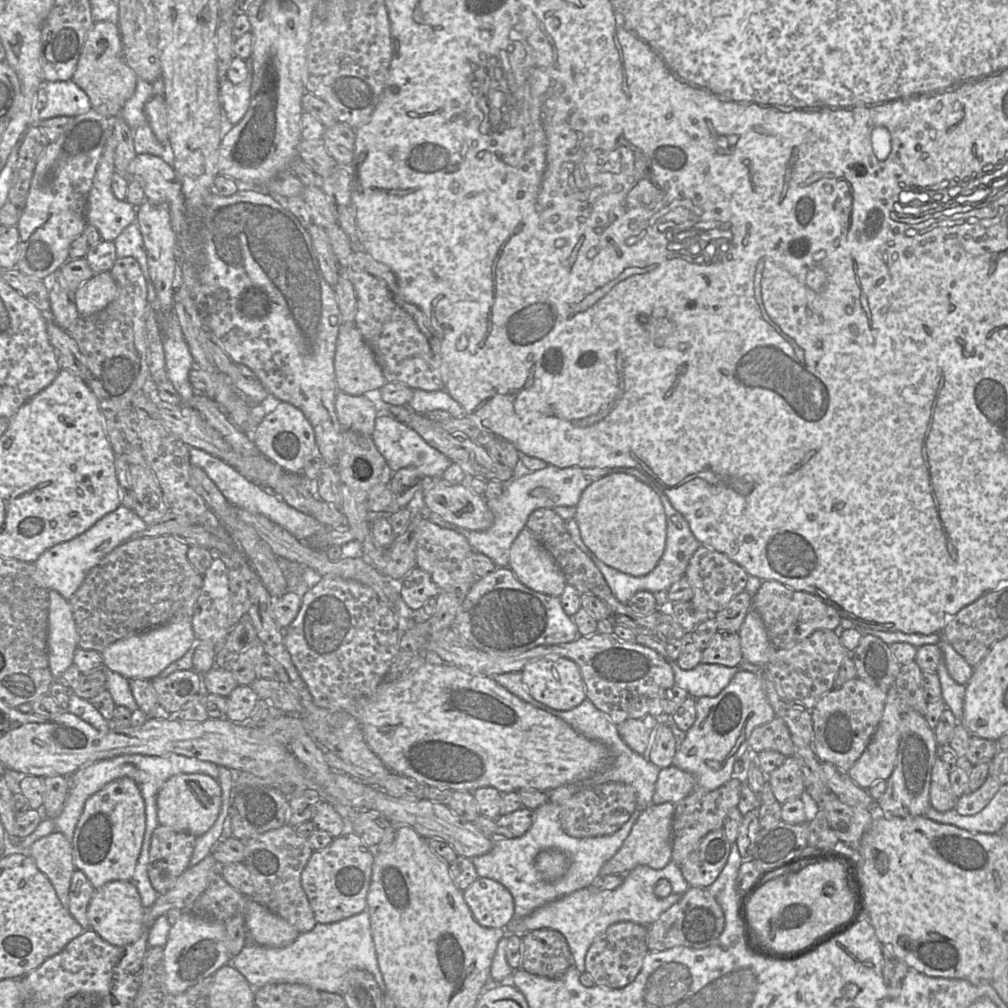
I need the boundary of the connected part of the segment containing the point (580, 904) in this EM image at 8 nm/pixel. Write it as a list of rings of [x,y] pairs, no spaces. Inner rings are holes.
[[[673,861],[658,870],[648,866],[637,866],[623,876],[623,882],[614,890],[598,891],[587,887],[575,891],[538,908],[524,918],[513,919],[505,927],[505,931],[519,936],[539,929],[558,931],[566,939],[572,956],[572,965],[582,974],[585,972],[585,956],[589,947],[609,926],[619,922],[632,922],[648,927],[671,905],[678,902],[689,887],[680,865]],[[662,878],[667,879],[672,887],[672,893],[665,898],[659,898],[654,893],[656,883]]]

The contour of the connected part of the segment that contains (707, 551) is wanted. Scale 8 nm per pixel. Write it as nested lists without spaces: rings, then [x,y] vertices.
[[[701,545],[692,555],[684,577],[693,591],[692,604],[714,615],[745,590],[749,574],[726,554]]]

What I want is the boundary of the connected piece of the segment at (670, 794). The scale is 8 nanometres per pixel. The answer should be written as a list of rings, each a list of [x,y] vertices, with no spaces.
[[[672,764],[660,768],[655,792],[652,797],[653,804],[670,802],[676,804],[687,797],[696,787],[695,777]]]

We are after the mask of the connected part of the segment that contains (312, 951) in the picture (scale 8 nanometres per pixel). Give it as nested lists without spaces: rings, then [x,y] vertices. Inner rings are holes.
[[[367,910],[334,923],[316,923],[312,930],[300,933],[291,945],[283,948],[247,942],[237,956],[231,957],[229,964],[255,989],[266,984],[288,983],[344,995],[348,987],[349,972],[363,969],[374,976],[382,993],[387,993],[377,962]]]

